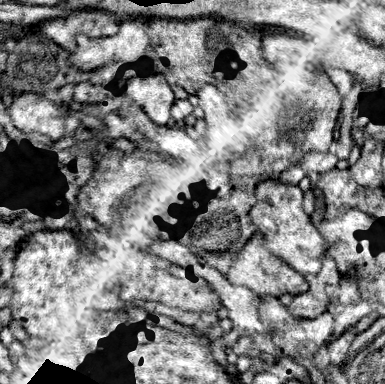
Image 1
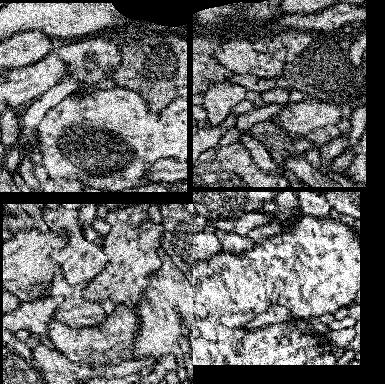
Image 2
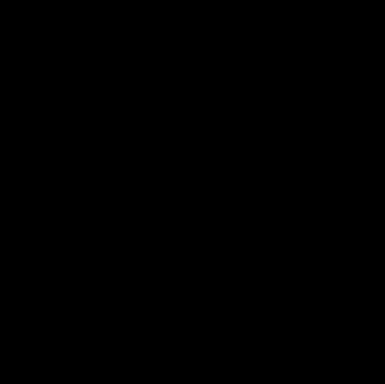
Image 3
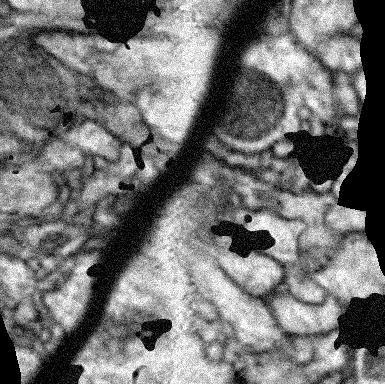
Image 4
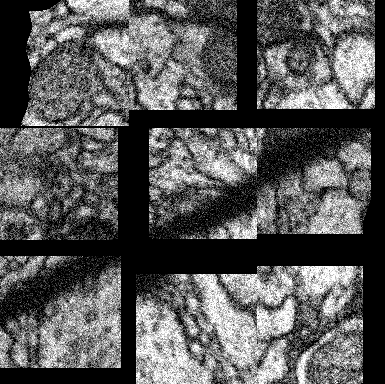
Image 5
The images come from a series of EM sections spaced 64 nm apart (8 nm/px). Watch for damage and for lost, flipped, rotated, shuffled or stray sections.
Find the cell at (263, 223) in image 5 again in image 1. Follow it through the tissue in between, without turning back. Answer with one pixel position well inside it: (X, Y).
(279, 212)

